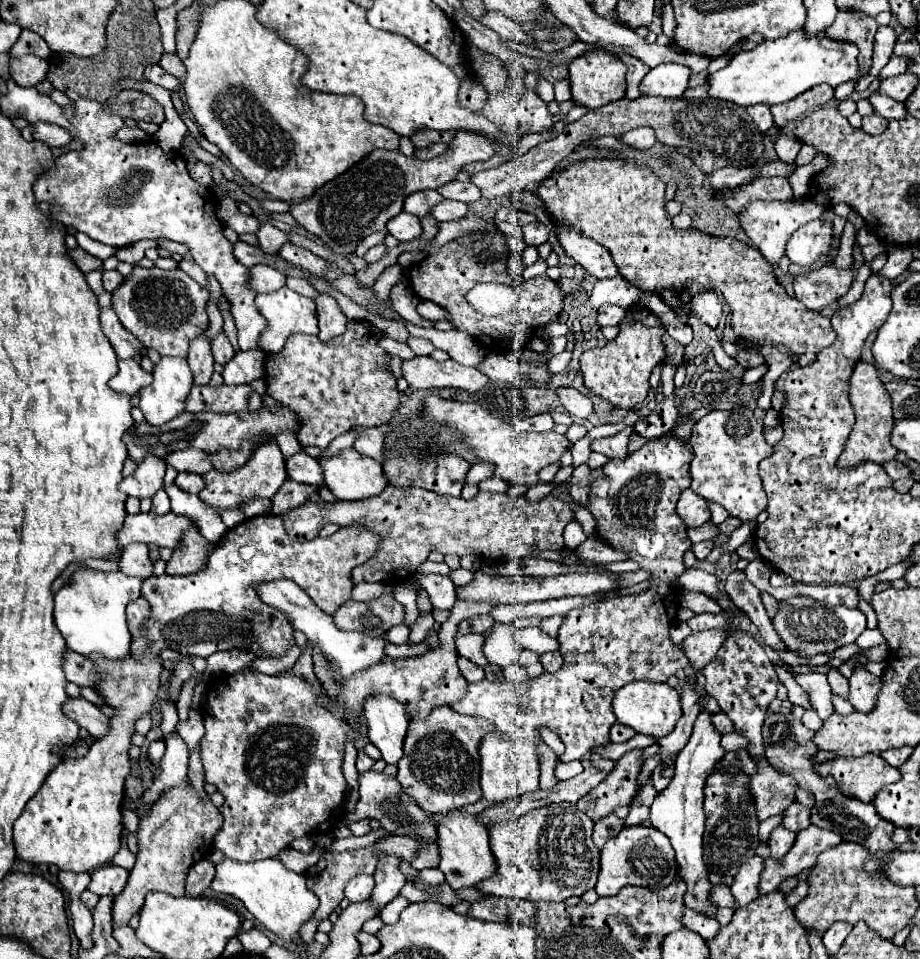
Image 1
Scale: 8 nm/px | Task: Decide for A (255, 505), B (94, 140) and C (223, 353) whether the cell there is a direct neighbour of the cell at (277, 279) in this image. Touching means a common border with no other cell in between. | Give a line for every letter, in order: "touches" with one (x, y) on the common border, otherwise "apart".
A: apart
B: touches (251, 283)
C: apart

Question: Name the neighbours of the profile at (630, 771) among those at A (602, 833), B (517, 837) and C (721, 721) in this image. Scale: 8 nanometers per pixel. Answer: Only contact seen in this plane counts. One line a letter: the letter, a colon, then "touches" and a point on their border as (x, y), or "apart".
A: touches (603, 817)
B: touches (584, 813)
C: apart

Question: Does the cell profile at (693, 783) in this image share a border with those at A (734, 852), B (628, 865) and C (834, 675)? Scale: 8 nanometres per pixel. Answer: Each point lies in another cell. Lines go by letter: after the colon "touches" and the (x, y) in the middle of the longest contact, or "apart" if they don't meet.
A: touches (705, 814)
B: touches (670, 844)
C: apart

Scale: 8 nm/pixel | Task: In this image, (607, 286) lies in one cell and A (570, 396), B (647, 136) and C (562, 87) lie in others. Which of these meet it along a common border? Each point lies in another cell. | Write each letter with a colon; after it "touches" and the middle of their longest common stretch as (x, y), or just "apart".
A: apart
B: apart
C: apart

